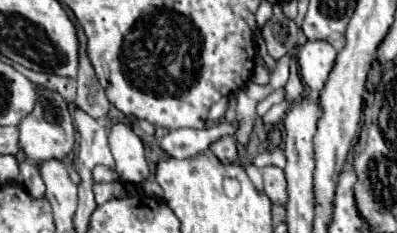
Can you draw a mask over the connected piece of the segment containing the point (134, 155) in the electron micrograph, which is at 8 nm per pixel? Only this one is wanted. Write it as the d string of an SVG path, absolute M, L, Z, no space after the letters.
M124 122L112 124L108 132L108 142L112 156L116 160L116 172L120 180L140 184L150 174L148 162L144 158L142 140L132 132L132 128Z

